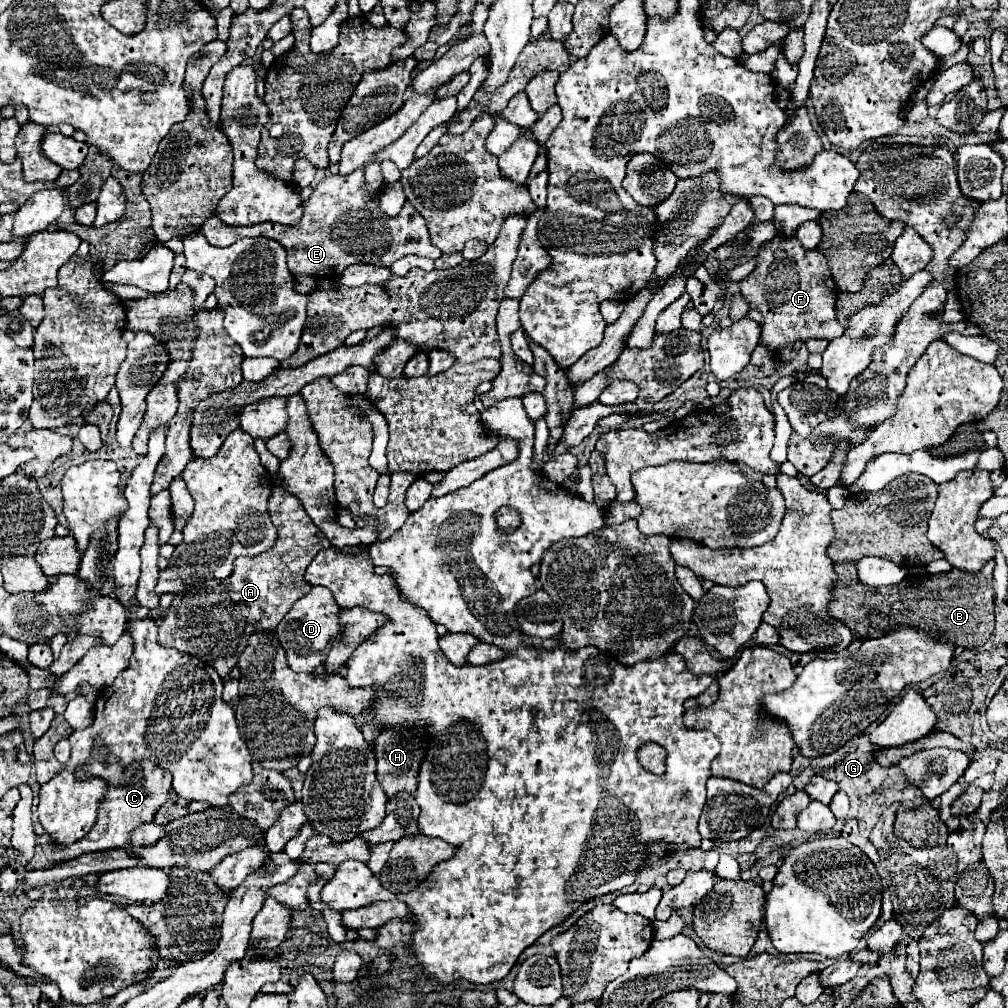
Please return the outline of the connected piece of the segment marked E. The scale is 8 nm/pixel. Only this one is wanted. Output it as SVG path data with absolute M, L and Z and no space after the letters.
M355 170L347 176L329 174L315 188L309 200L303 202L303 216L295 226L283 226L275 222L261 222L255 226L233 228L223 224L217 216L211 216L201 232L213 246L231 246L235 240L245 236L267 236L281 242L287 250L289 270L299 276L319 276L319 278L337 278L351 264L375 264L389 266L397 258L407 254L425 256L437 260L441 256L439 248L429 240L427 222L423 216L405 202L403 212L397 218L389 218L379 210L379 192L369 196L363 193L363 170Z

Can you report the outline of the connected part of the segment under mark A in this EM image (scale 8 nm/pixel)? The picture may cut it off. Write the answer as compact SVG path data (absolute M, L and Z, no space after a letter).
M283 488L273 490L273 494L269 498L269 514L271 514L273 524L277 526L277 540L275 540L273 548L269 548L269 550L265 550L265 552L261 552L261 554L257 554L253 558L235 560L233 574L229 578L225 578L225 580L207 580L195 592L179 592L179 594L175 594L175 598L173 598L169 610L167 610L167 616L159 624L157 642L161 646L175 648L179 652L197 656L199 660L211 664L219 672L219 676L227 676L231 672L231 668L237 664L239 652L247 644L247 636L253 630L275 630L275 626L291 610L293 602L299 600L299 596L305 596L309 592L311 584L307 584L305 578L303 578L305 568L315 558L315 554L319 550L323 550L323 548L329 548L331 542L311 522L305 508L301 506L301 502Z

